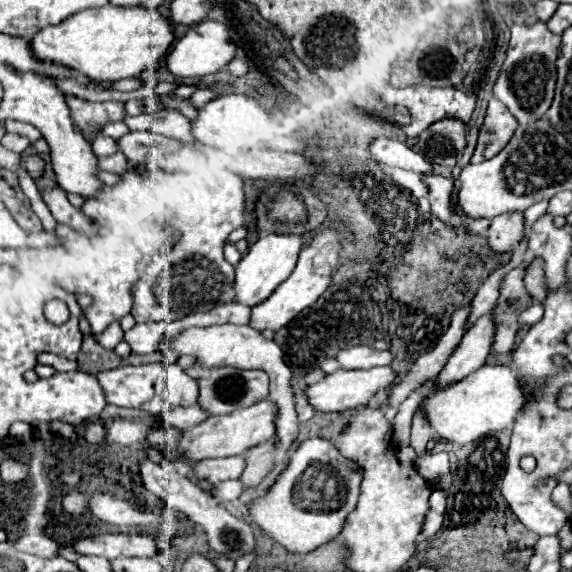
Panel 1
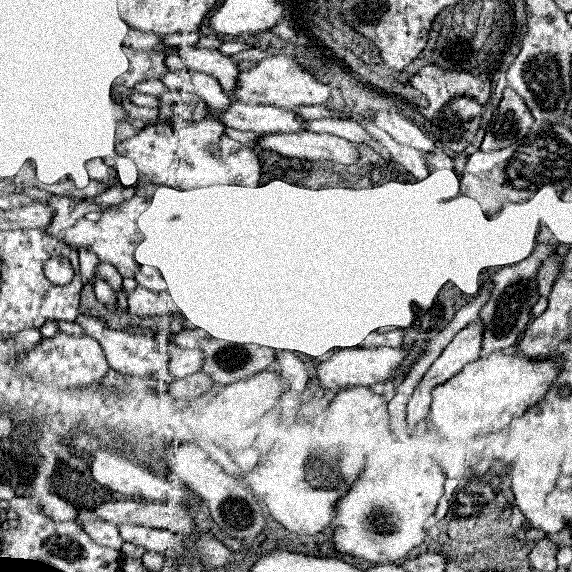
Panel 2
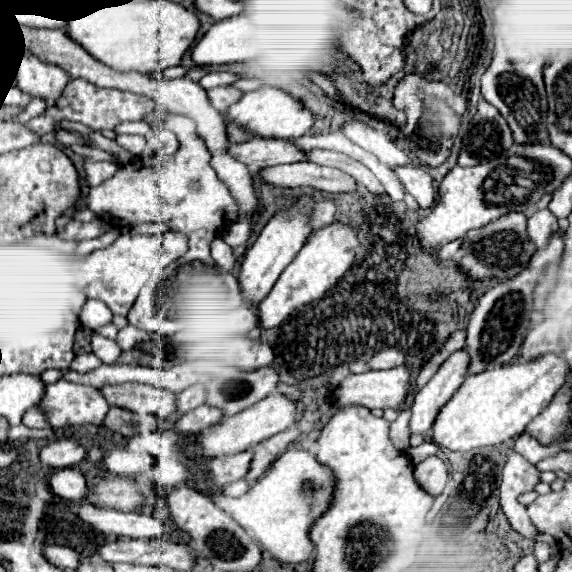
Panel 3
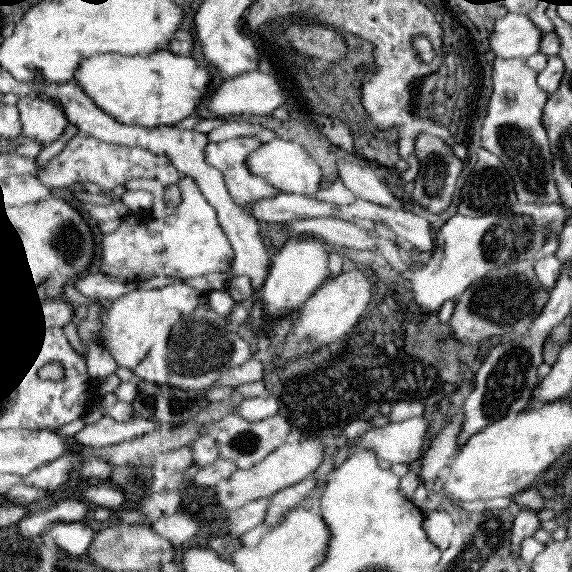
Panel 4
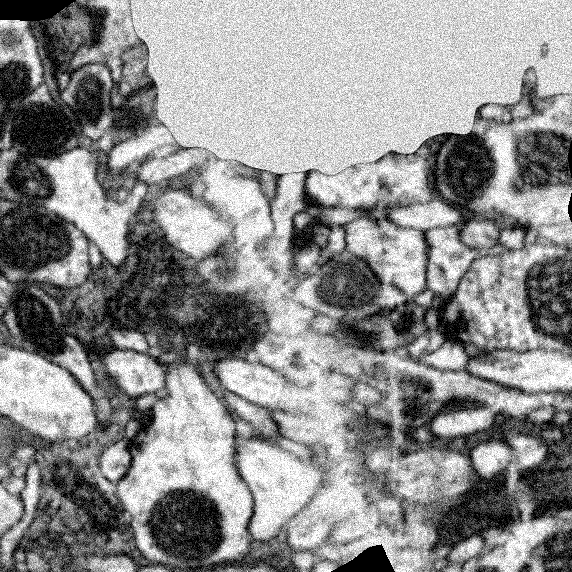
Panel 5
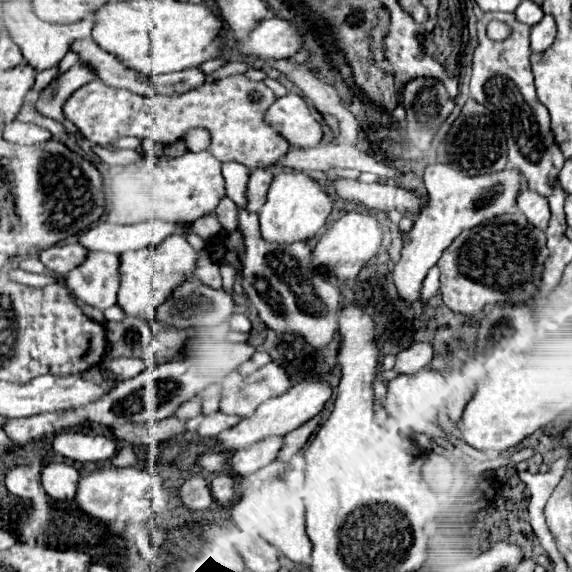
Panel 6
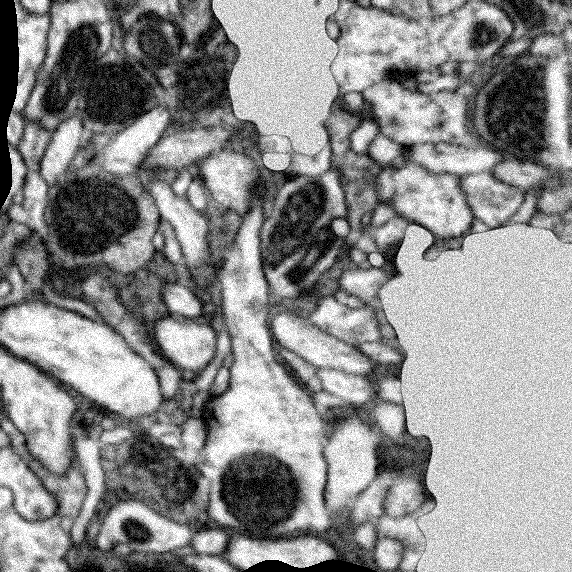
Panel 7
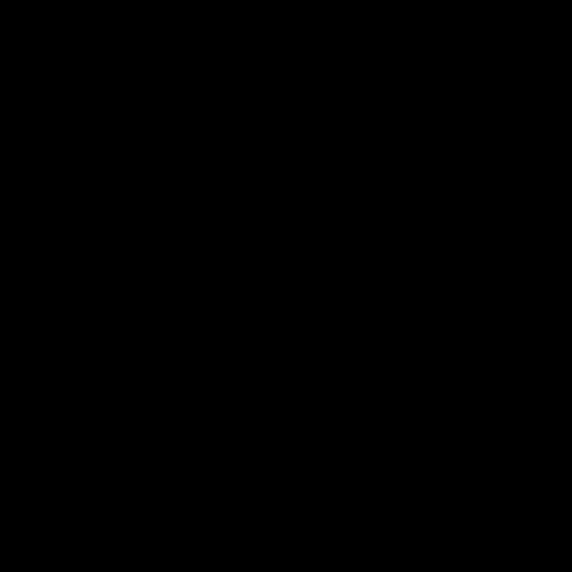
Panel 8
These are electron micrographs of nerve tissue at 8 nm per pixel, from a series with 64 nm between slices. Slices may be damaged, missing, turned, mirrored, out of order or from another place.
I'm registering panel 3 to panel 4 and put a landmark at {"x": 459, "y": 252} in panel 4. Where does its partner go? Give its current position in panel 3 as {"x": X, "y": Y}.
{"x": 456, "y": 200}

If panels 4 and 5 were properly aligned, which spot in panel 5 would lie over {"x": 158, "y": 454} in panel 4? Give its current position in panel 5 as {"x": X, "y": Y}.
{"x": 398, "y": 386}

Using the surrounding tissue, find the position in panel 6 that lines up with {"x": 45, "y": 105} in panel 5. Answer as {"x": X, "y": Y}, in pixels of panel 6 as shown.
{"x": 471, "y": 122}

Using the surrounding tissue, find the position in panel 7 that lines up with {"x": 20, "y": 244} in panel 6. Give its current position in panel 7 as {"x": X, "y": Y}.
{"x": 571, "y": 156}

